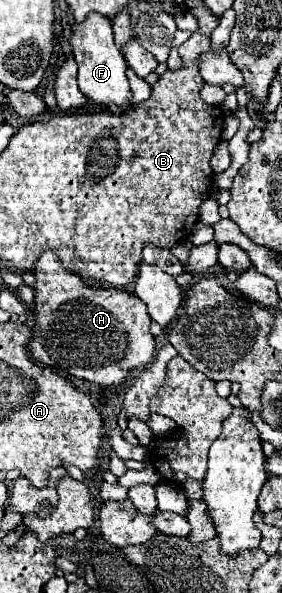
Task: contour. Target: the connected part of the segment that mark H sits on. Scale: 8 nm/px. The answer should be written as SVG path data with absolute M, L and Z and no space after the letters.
M43 252L35 268L35 328L37 336L31 338L31 354L35 360L63 370L71 376L95 382L99 386L117 386L127 374L139 366L147 366L155 356L155 338L149 330L151 318L145 304L131 292L117 288L91 288L79 276L65 270L53 252Z

